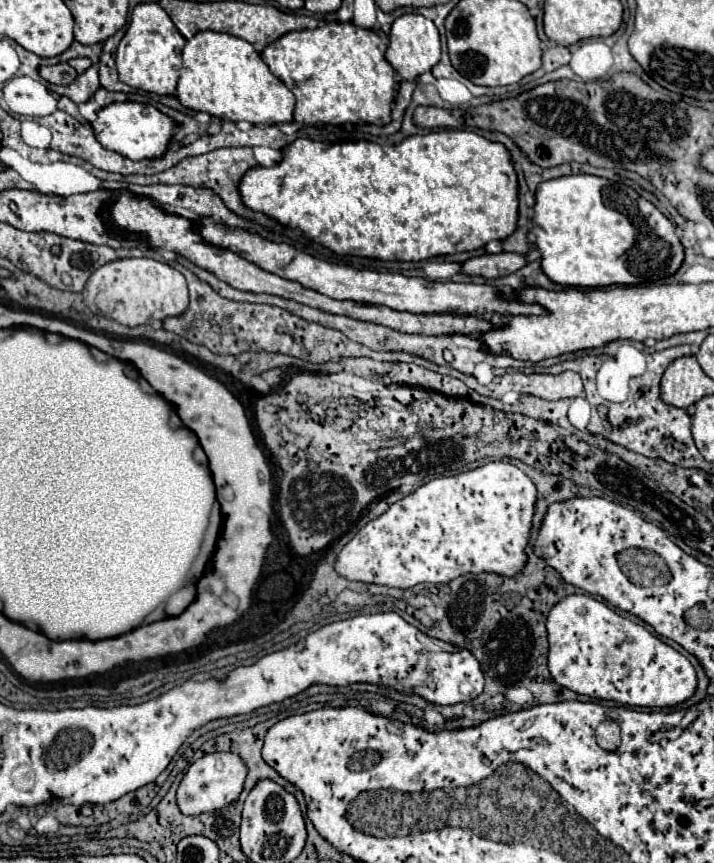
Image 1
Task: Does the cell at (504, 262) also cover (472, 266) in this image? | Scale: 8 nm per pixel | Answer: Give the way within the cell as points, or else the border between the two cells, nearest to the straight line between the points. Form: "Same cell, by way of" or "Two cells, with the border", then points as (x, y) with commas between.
Same cell, by way of (502, 261)

